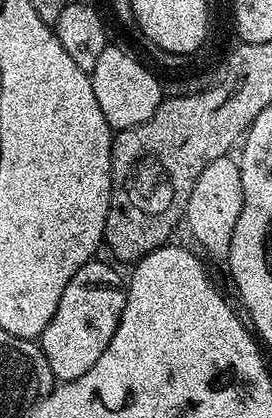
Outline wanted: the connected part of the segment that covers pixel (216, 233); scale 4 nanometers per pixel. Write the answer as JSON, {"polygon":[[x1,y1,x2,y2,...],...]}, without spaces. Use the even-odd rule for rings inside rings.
{"polygon":[[225,155,214,162,209,162,201,172,201,177,189,194,189,204,184,212,185,224,188,224,192,236,213,257,225,260,229,246,232,245,233,232,236,229,242,205,243,187,238,161,230,155]]}

